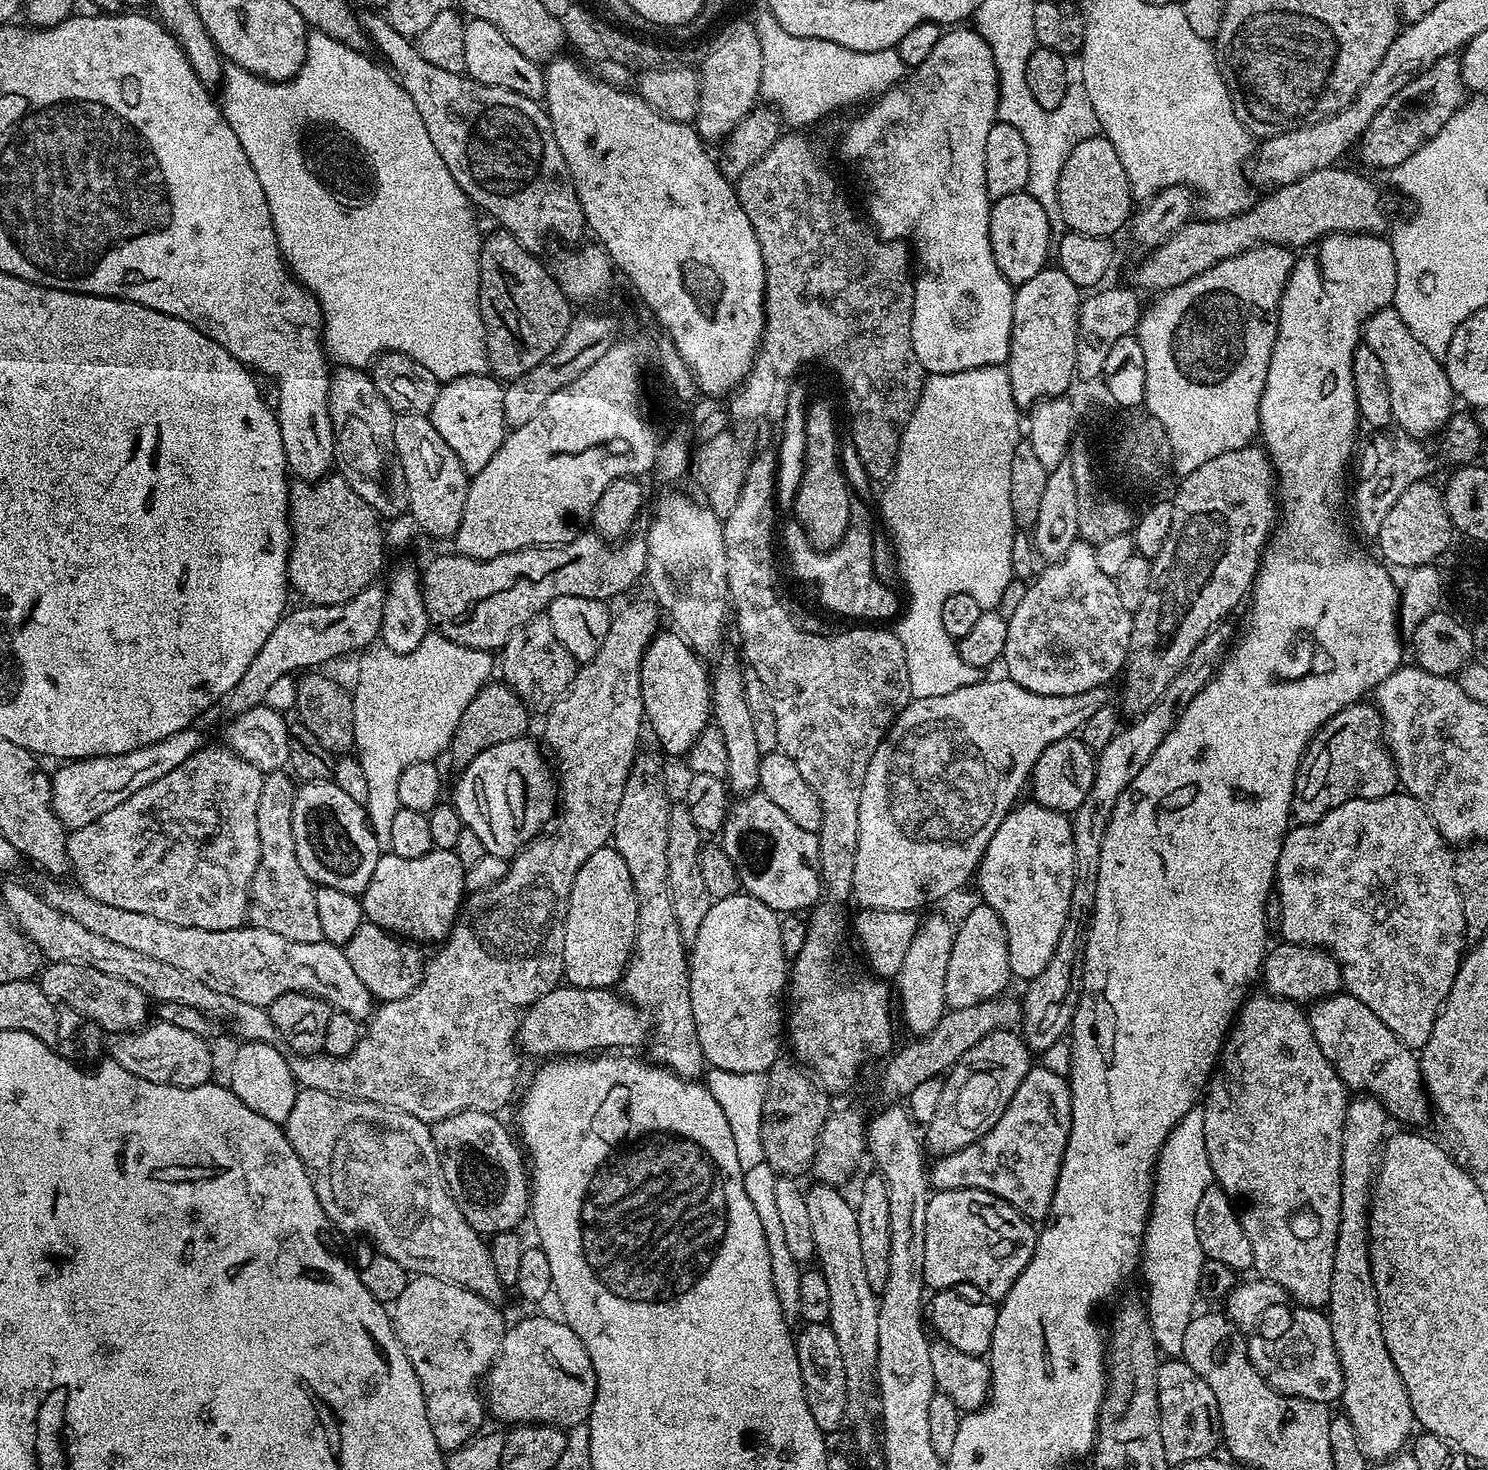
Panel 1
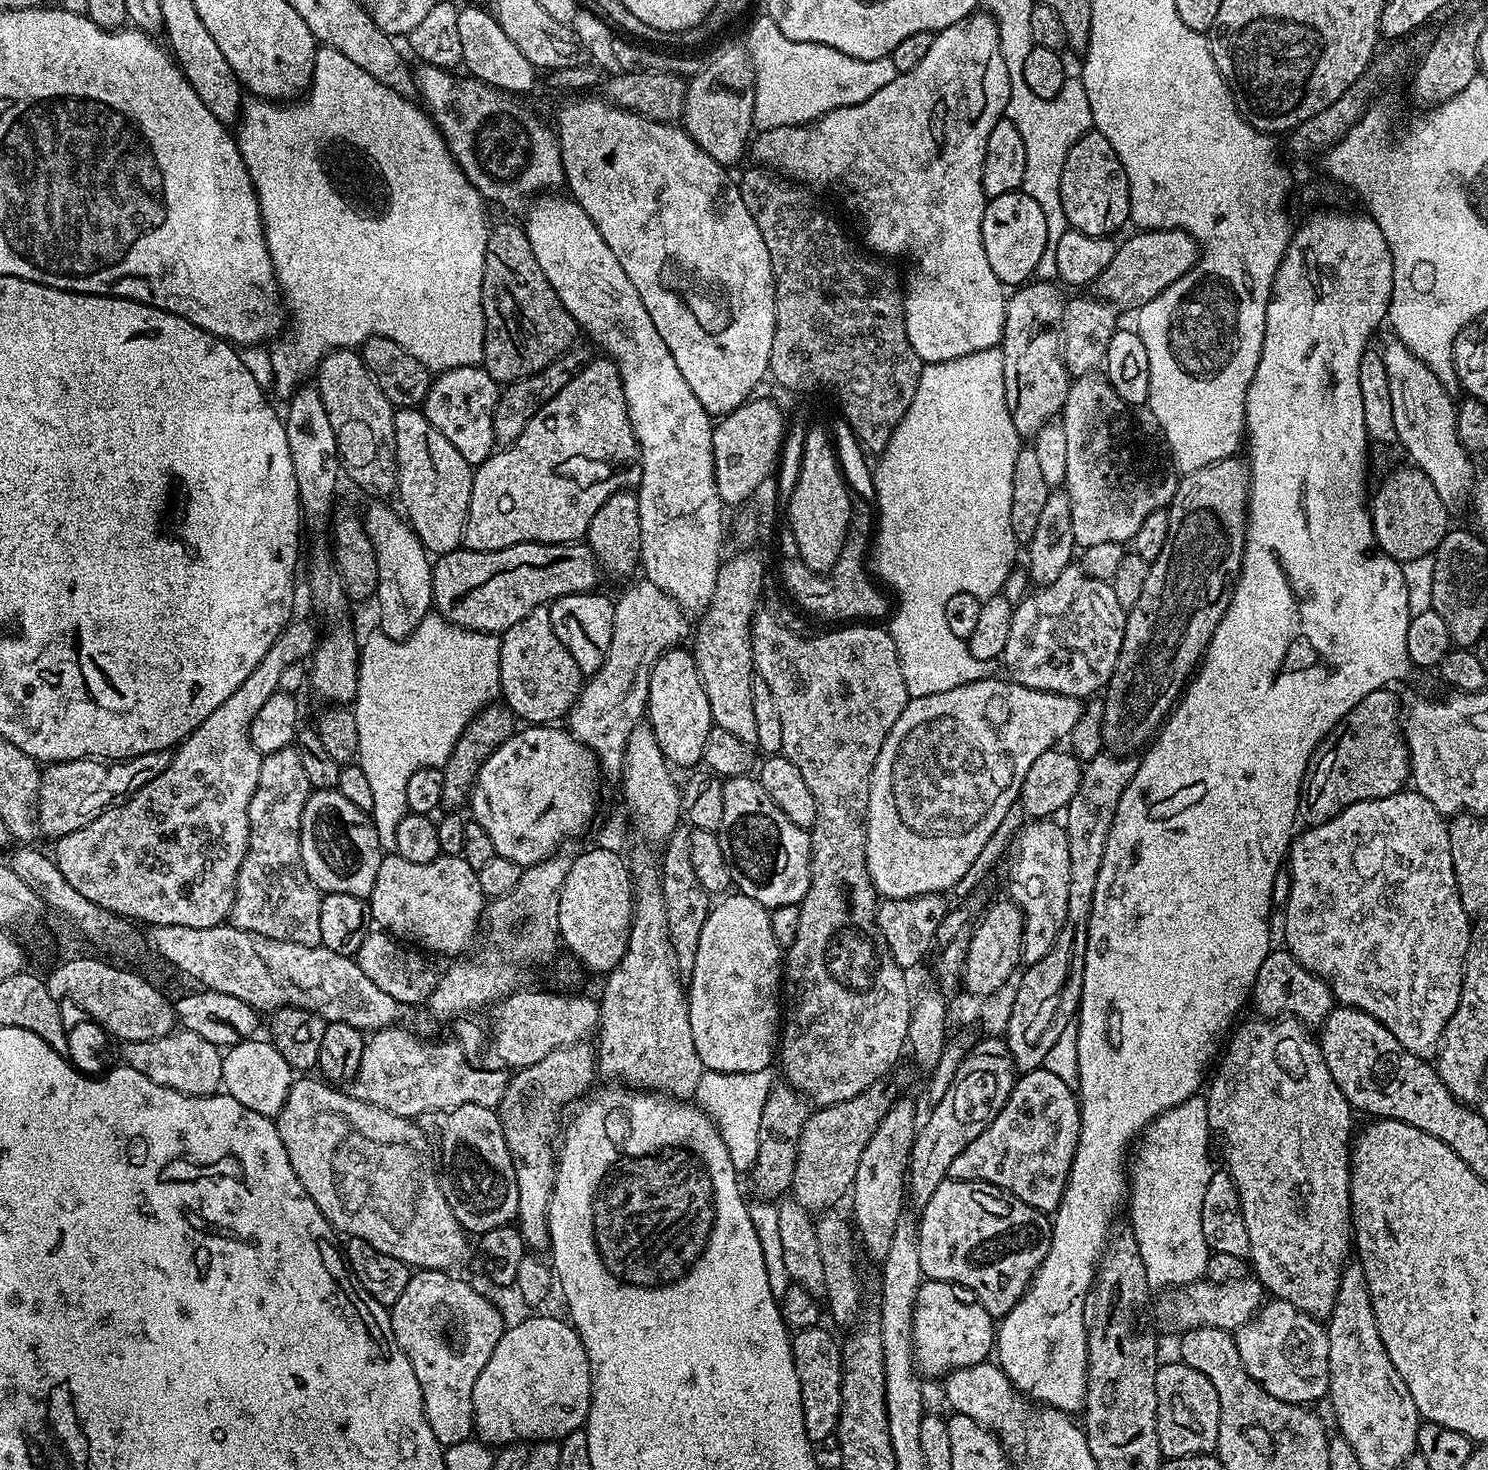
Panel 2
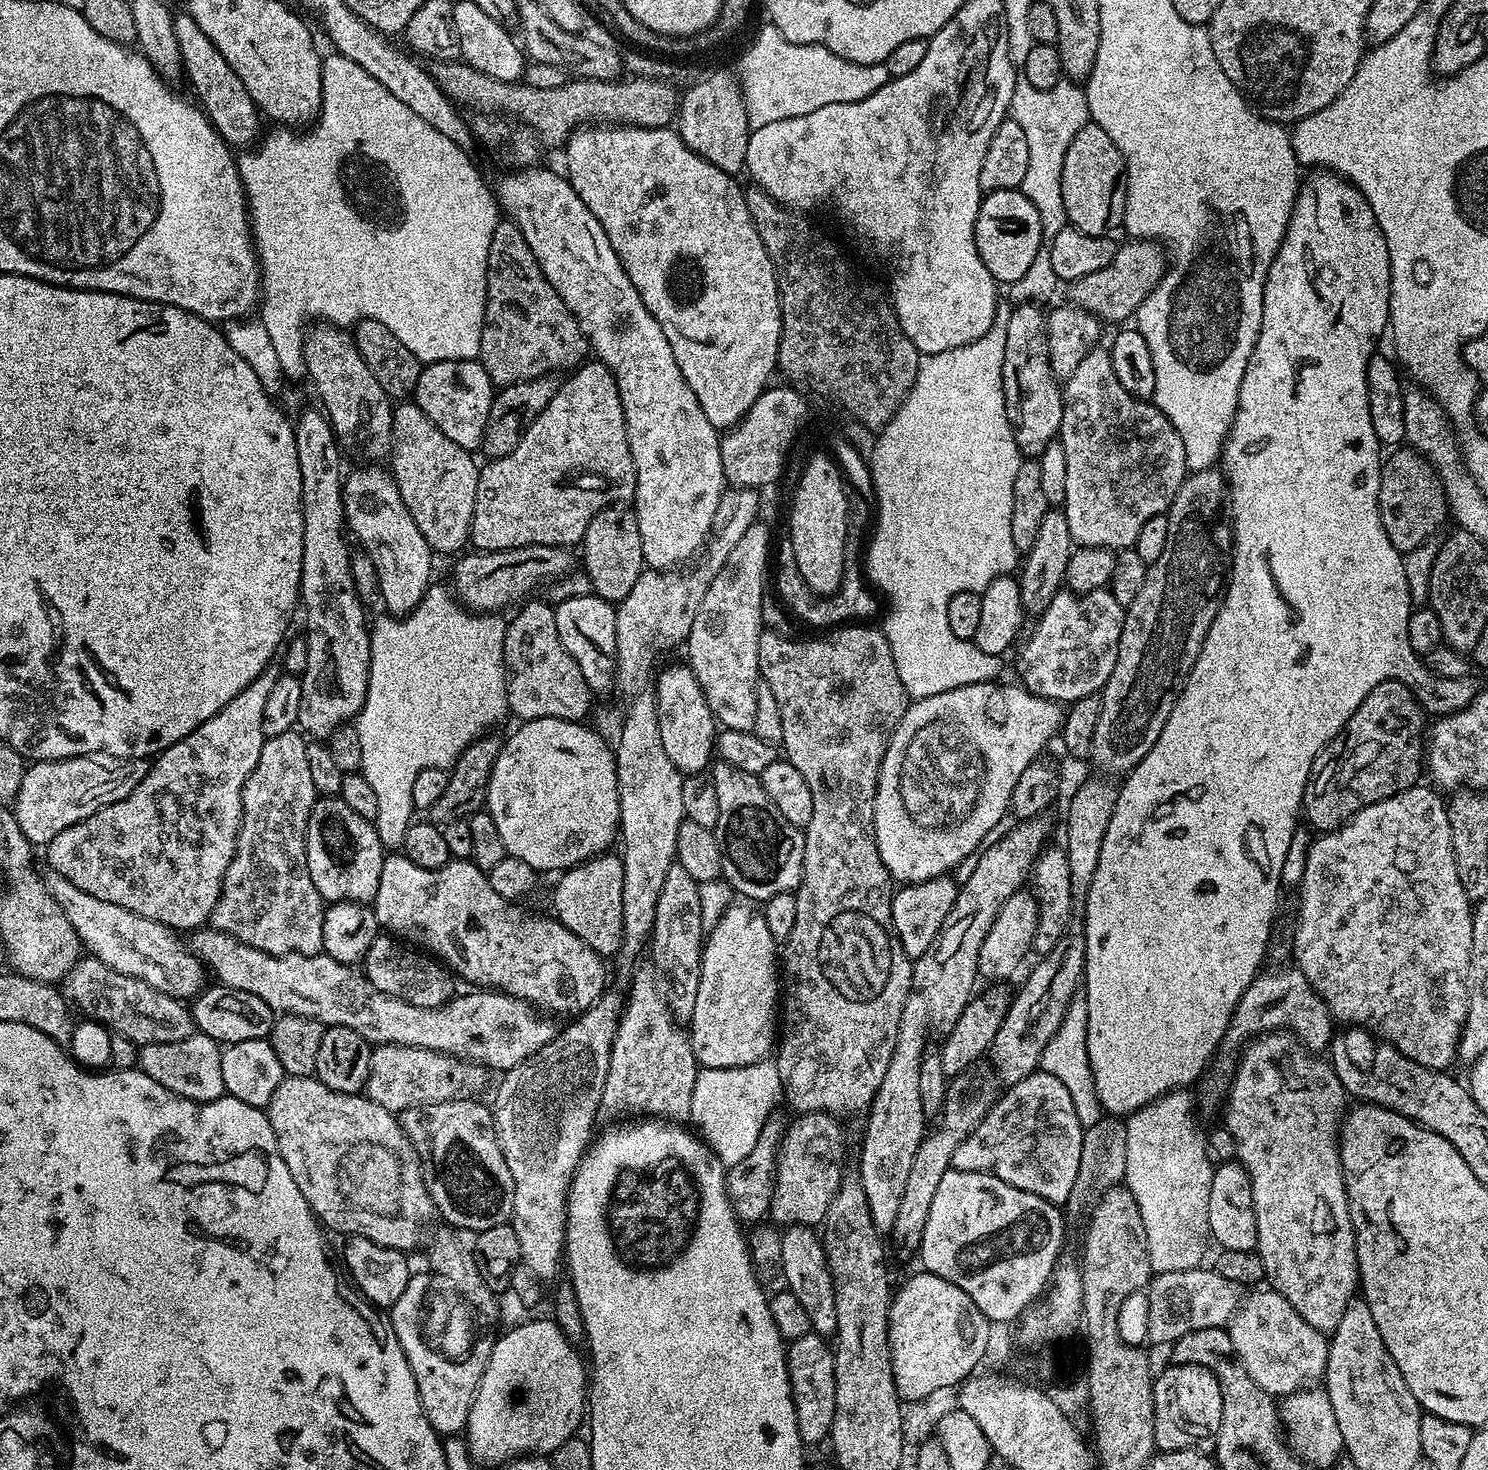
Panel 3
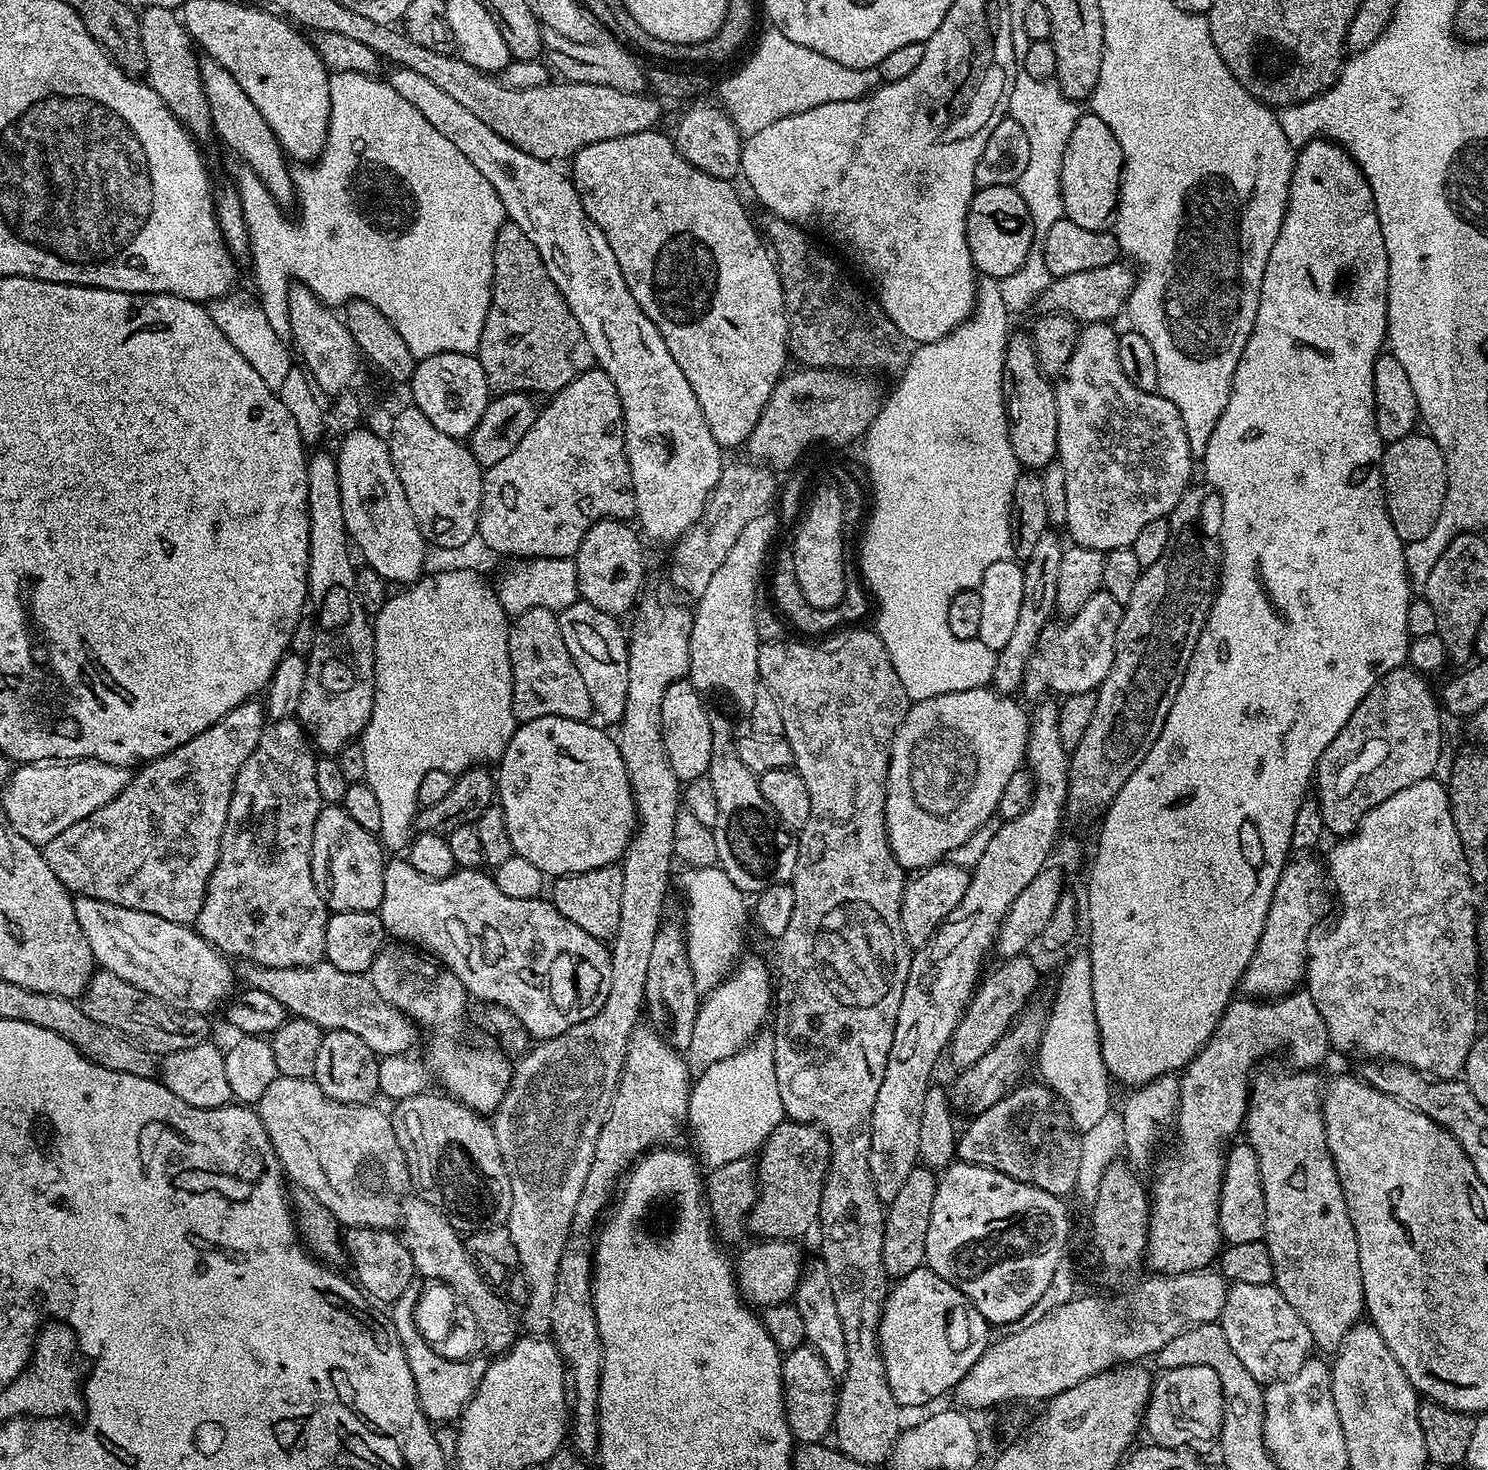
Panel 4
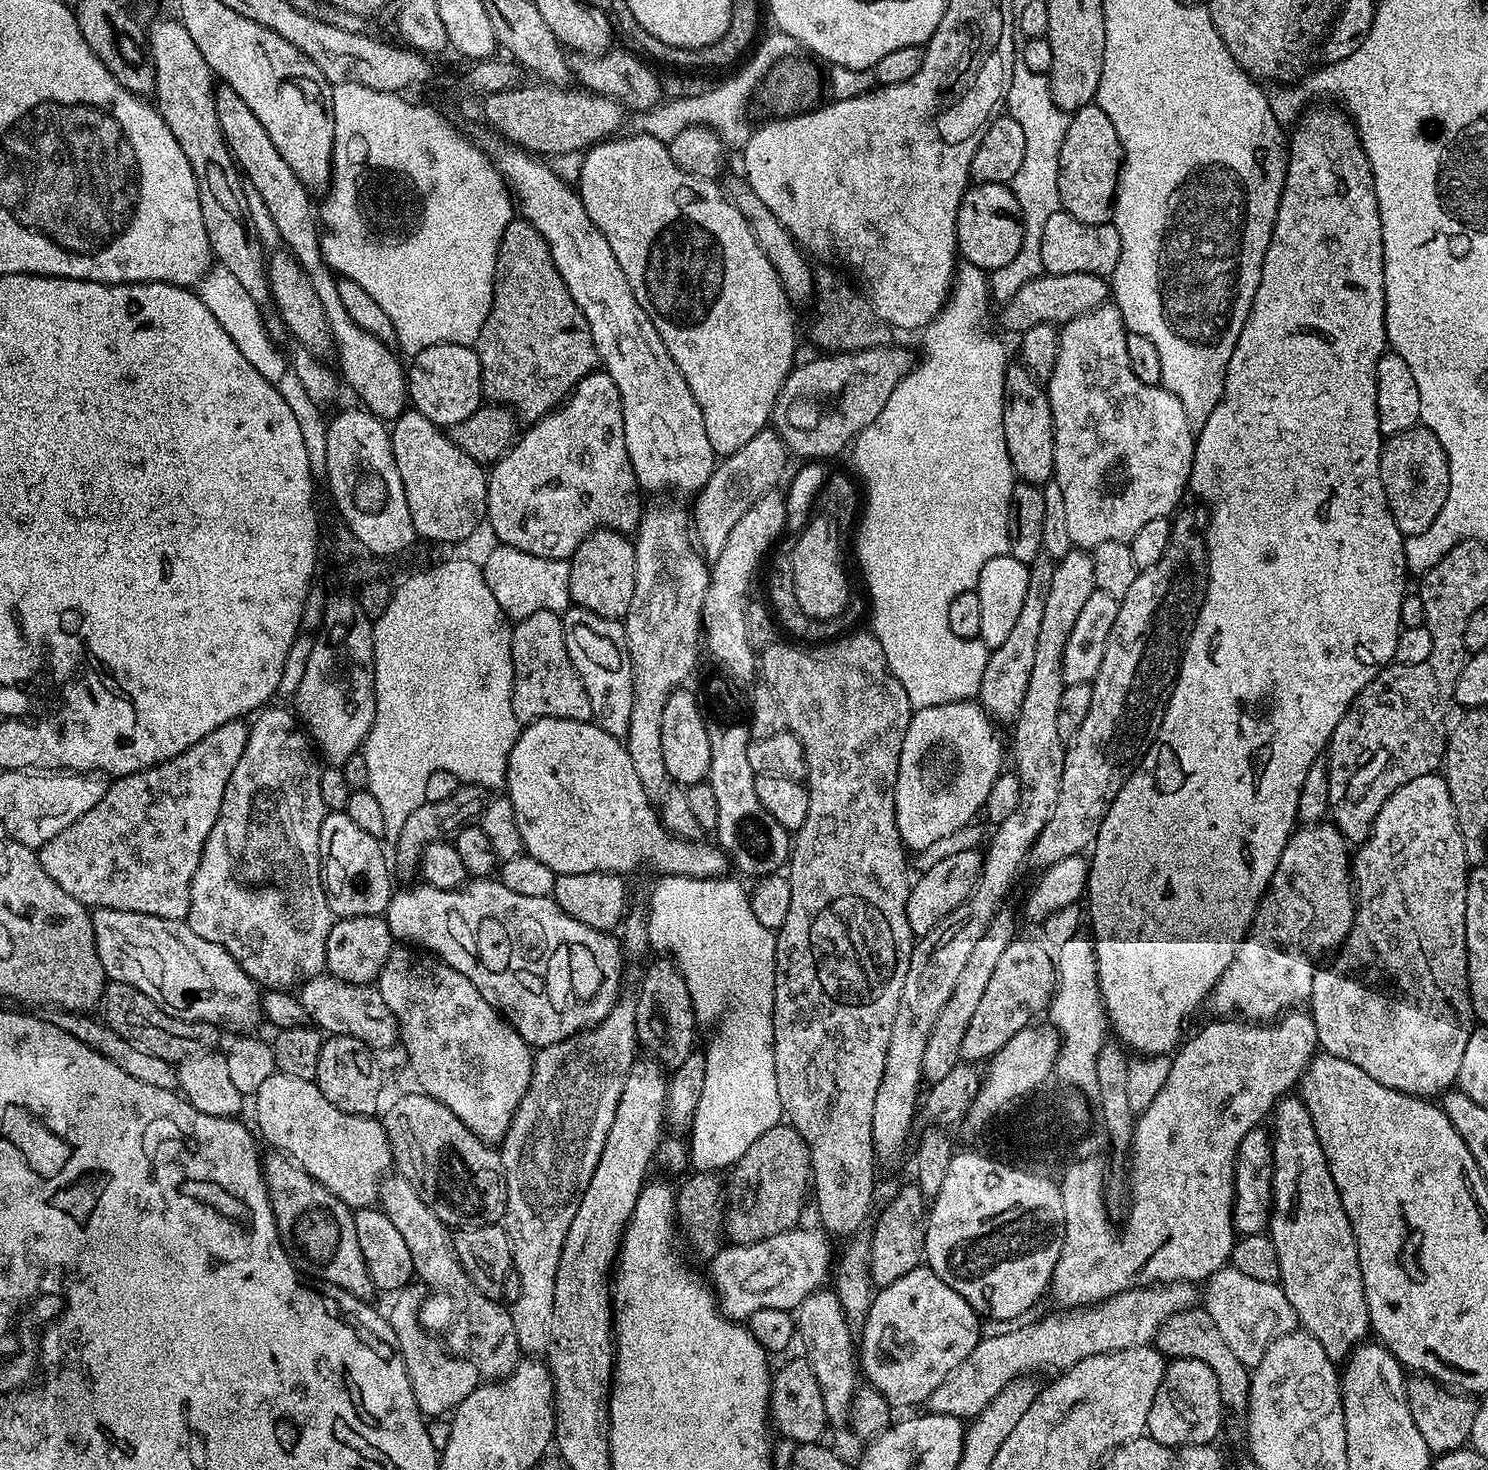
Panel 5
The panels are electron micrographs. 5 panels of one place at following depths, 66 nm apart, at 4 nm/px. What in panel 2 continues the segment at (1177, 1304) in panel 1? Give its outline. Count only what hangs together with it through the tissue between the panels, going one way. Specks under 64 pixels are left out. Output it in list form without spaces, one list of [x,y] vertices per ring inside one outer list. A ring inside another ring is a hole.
[[[1197,1094],[1152,1121],[1135,1145],[1130,1160],[1130,1227],[1142,1254],[1142,1266],[1146,1266],[1149,1289],[1181,1288],[1184,1284],[1205,1279],[1210,1249],[1206,1238],[1202,1238],[1202,1194],[1206,1194],[1214,1171],[1212,1156],[1208,1153],[1208,1136],[1208,1102],[1203,1095]]]

